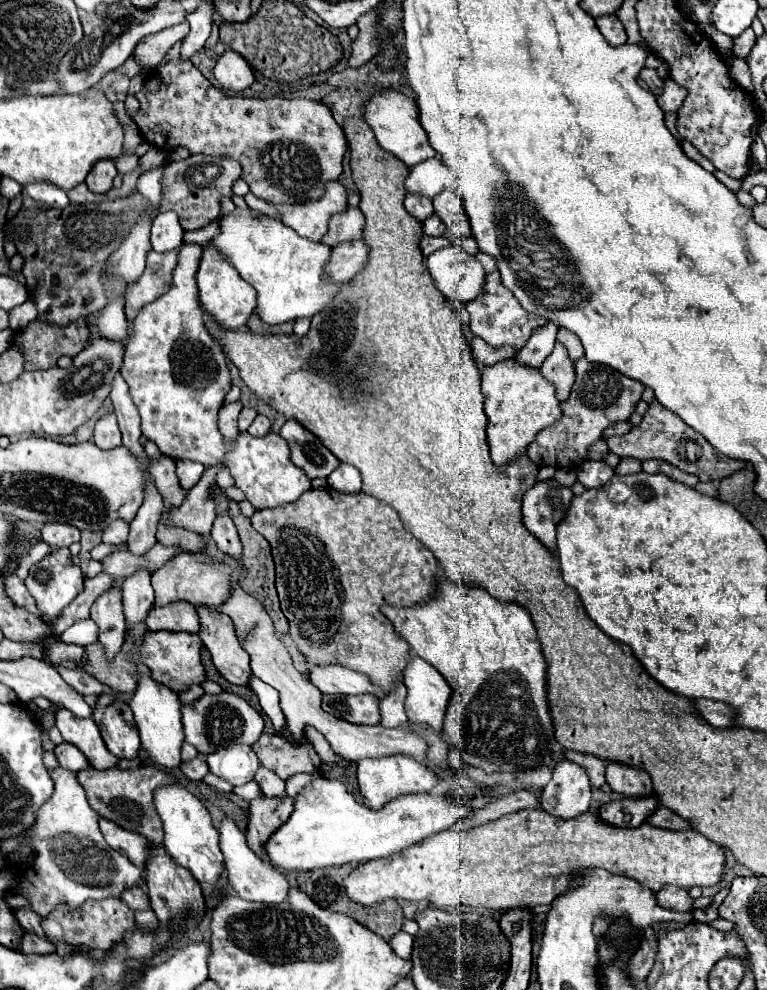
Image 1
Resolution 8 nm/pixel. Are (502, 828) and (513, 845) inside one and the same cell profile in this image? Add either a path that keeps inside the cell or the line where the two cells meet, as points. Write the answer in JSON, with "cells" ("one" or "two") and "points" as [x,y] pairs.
{"cells":"one","points":[[505,834]]}

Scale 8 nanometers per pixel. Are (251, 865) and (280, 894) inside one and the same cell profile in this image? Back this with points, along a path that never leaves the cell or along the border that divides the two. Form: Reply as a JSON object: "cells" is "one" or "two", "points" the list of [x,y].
{"cells":"one","points":[[269,877]]}

